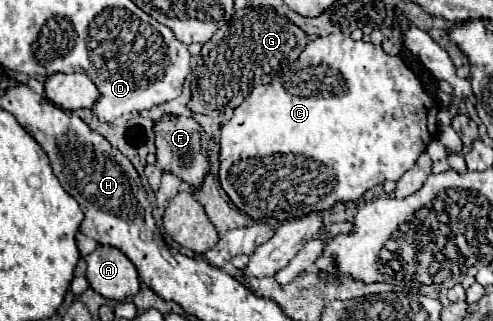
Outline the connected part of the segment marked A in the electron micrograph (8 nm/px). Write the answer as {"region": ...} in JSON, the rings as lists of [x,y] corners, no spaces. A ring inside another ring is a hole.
{"region":[[[100,245],[86,257],[88,283],[106,299],[122,301],[140,291],[140,279],[134,263],[116,247]]]}

